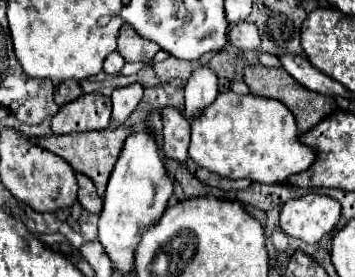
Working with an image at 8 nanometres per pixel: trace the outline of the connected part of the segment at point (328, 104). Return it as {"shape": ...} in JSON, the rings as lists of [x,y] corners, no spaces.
{"shape":[[[254,65],[244,69],[244,83],[250,87],[252,95],[260,95],[260,97],[272,97],[282,101],[296,117],[298,123],[298,131],[306,133],[310,131],[314,125],[318,125],[326,115],[330,115],[338,105],[332,97],[328,95],[318,95],[306,87],[302,87],[300,83],[296,83],[294,77],[290,77],[286,71],[282,71],[282,67],[274,69],[274,67],[264,67],[264,65]]]}

